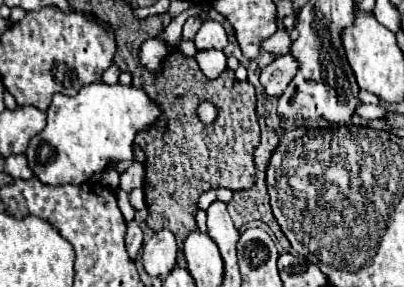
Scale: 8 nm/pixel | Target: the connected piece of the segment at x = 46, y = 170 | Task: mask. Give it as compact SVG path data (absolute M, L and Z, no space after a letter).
M93 82L77 96L55 94L47 110L47 126L27 146L27 162L33 174L47 186L85 184L109 164L135 160L133 140L139 132L161 122L163 106L149 98L143 88Z

